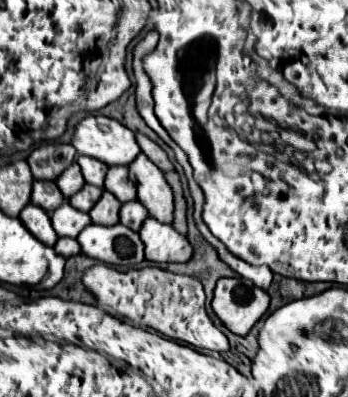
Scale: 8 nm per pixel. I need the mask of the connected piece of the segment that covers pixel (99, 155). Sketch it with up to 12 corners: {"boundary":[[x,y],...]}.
{"boundary":[[103,115],[79,121],[71,145],[107,165],[141,151],[131,129]]}

